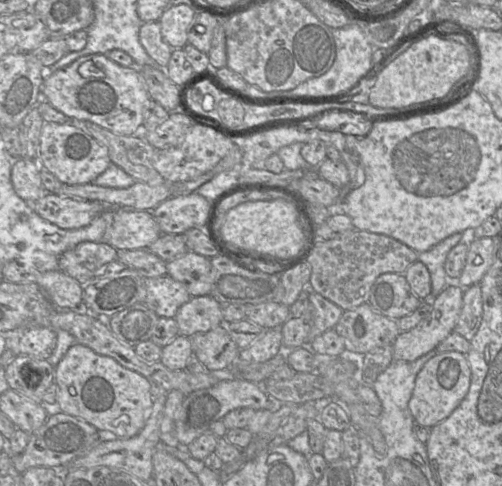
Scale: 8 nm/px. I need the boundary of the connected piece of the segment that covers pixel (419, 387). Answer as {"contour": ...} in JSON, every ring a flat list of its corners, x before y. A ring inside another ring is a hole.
{"contour":[[449,351,437,353,429,359,416,376,409,401,415,424,432,428,446,419,467,395,470,382,471,368,466,355]]}

